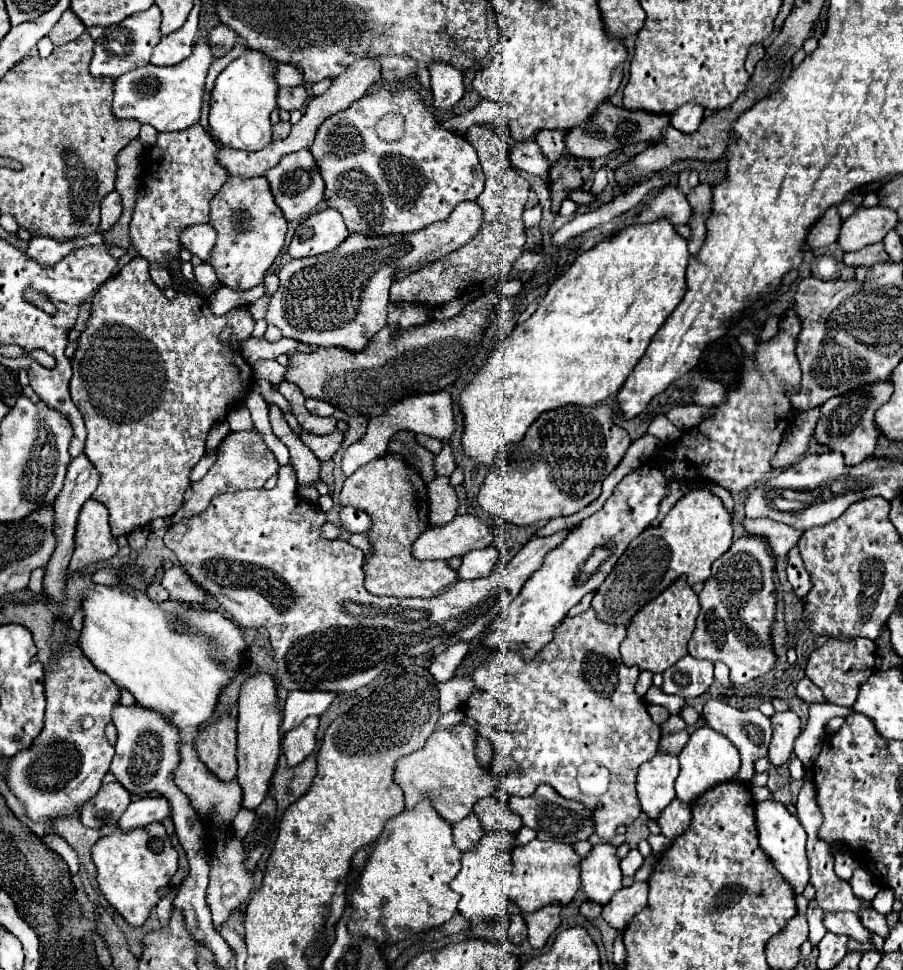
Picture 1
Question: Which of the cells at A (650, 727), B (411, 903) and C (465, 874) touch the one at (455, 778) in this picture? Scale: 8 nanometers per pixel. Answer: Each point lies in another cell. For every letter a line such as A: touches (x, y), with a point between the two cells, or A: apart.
A: touches (496, 774)
B: touches (433, 808)
C: apart

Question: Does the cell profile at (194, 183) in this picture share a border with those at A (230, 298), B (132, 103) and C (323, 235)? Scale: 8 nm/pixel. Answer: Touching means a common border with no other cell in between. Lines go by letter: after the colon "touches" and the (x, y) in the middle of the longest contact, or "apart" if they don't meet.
A: apart
B: touches (178, 130)
C: apart

